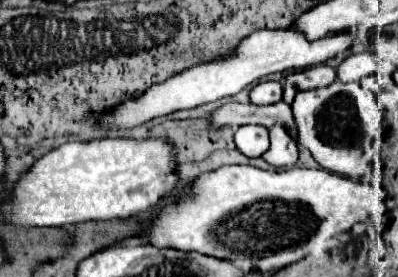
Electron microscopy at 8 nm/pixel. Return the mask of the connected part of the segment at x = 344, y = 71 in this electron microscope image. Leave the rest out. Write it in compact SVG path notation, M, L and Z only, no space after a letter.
M358 53L344 59L344 63L338 67L338 79L342 83L360 81L362 77L374 75L378 71L376 55L374 53Z

